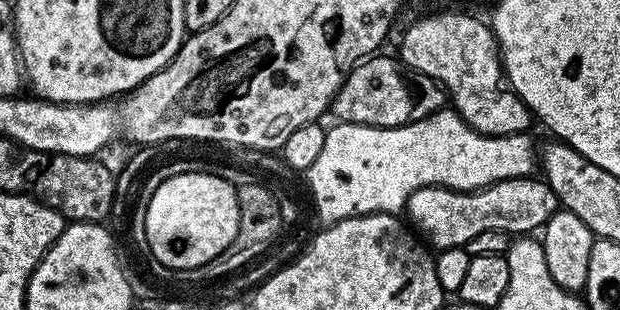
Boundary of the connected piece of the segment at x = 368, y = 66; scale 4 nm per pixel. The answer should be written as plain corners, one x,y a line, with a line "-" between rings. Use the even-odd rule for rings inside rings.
371,55
358,62
346,74
334,97
332,113
343,125
367,125
377,129
395,129
423,121
447,108
448,94
437,81
415,69
407,69
401,60

